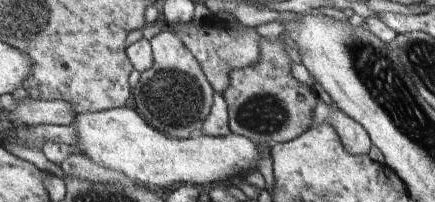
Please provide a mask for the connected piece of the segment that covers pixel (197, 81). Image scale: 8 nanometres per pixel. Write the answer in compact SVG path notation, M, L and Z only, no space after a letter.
M163 29L150 40L153 50L153 67L148 68L141 73L141 78L136 82L136 108L137 111L145 118L145 121L166 135L178 139L188 139L192 132L202 131L204 120L210 114L210 106L212 106L213 86L208 84L204 76L205 72L200 70L198 60L190 52L189 48L182 42L181 38L176 36L174 32L168 32Z

